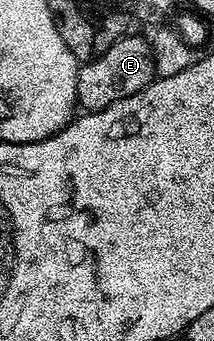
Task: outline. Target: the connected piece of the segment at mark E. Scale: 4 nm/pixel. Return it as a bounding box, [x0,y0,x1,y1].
[75,34,157,113]

